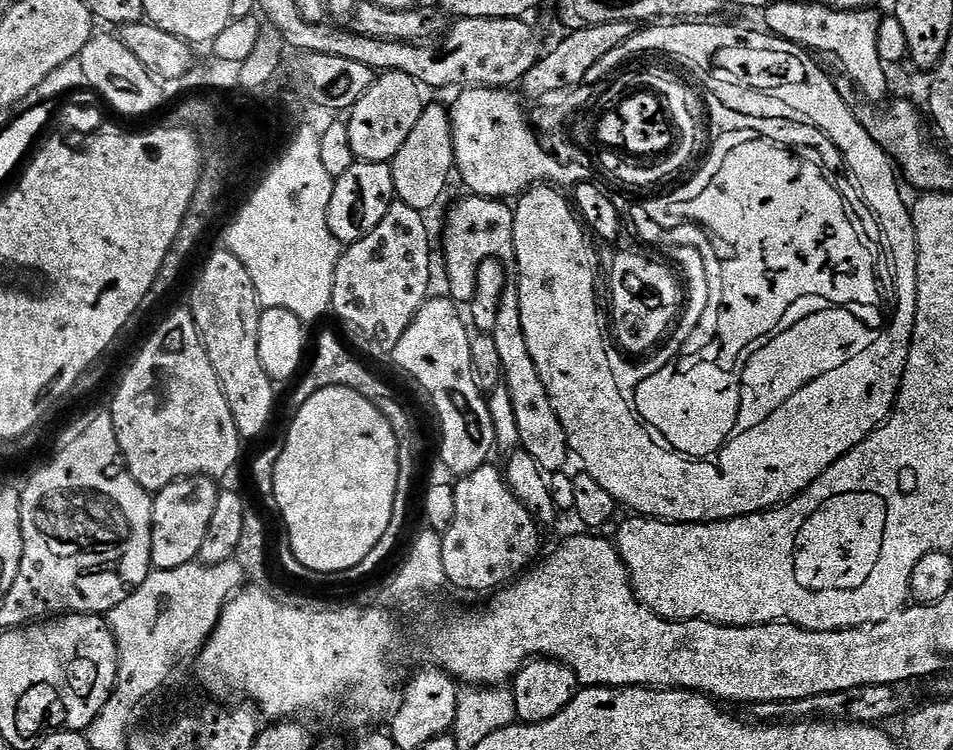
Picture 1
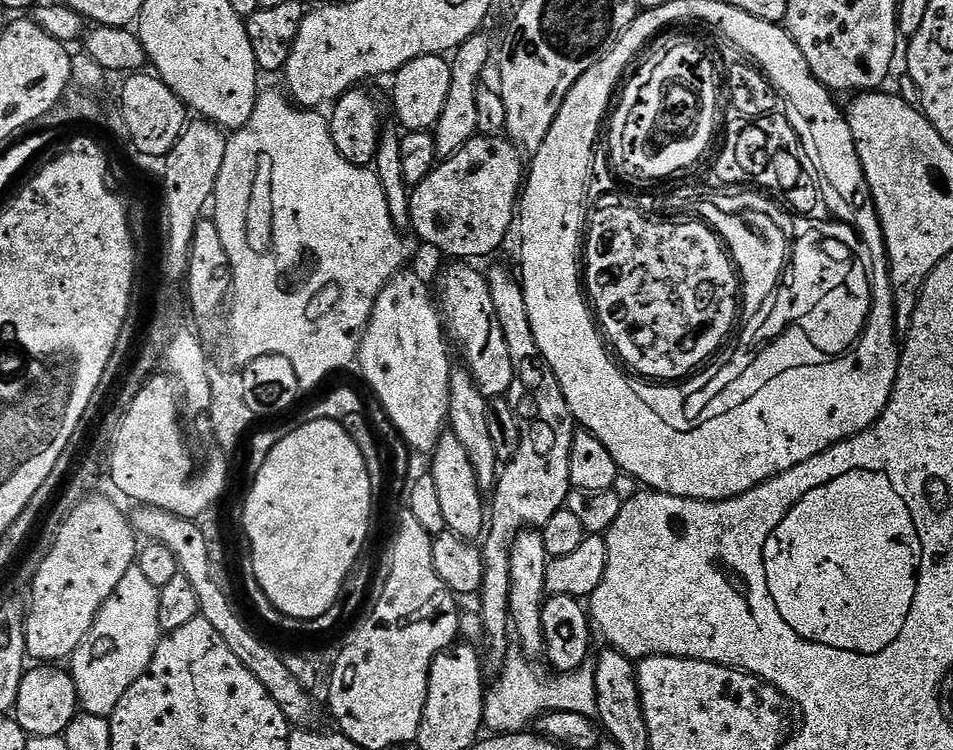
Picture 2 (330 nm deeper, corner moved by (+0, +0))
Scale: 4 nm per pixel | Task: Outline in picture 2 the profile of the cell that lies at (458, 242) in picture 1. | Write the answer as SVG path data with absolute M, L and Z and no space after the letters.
M492 268L487 269L486 275L488 277L488 285L490 286L490 298L494 302L494 314L498 314L498 322L502 322L502 334L506 334L506 347L510 349L510 362L514 366L514 382L510 386L508 395L506 397L508 405L514 410L514 414L518 418L518 426L520 427L520 449L518 454L514 454L514 458L507 461L506 467L499 473L494 493L490 498L490 519L486 524L486 535L482 540L482 555L484 558L484 577L482 578L482 586L478 593L478 611L480 613L480 621L484 624L484 636L488 640L488 656L486 652L486 666L491 677L497 677L500 674L501 667L504 665L504 659L508 656L510 645L508 645L508 632L510 636L510 625L512 622L512 615L508 607L510 606L510 594L512 593L510 584L510 554L514 542L520 536L520 533L525 530L540 530L546 522L550 522L550 518L554 518L554 514L558 514L558 510L565 507L568 502L568 494L572 491L572 483L570 482L570 450L572 449L572 439L578 430L578 425L572 419L572 411L566 402L566 398L562 394L562 386L558 386L558 378L554 378L554 370L550 370L550 366L546 362L546 358L542 358L542 350L538 350L538 342L534 342L534 330L530 326L530 314L526 314L526 298L524 297L524 285L520 283L517 273L512 272L508 268Z

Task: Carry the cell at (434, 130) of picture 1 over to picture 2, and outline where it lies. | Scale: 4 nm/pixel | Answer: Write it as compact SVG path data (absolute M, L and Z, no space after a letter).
M484 30L476 32L465 44L455 49L451 57L450 95L446 98L442 118L438 118L434 129L437 157L447 158L454 155L458 150L462 150L462 146L466 146L466 142L470 142L472 137L477 135L478 90L482 87L480 75L483 74L484 67L492 56L492 40L486 33L487 31Z

